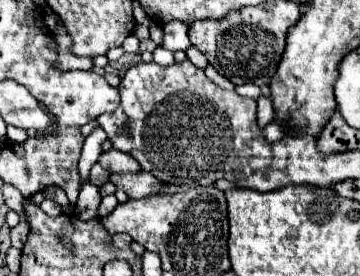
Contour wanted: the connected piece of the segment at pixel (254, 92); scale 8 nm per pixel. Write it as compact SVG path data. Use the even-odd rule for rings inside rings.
M252 83L236 86L236 92L240 94L240 96L250 97L255 100L261 96L260 87Z

